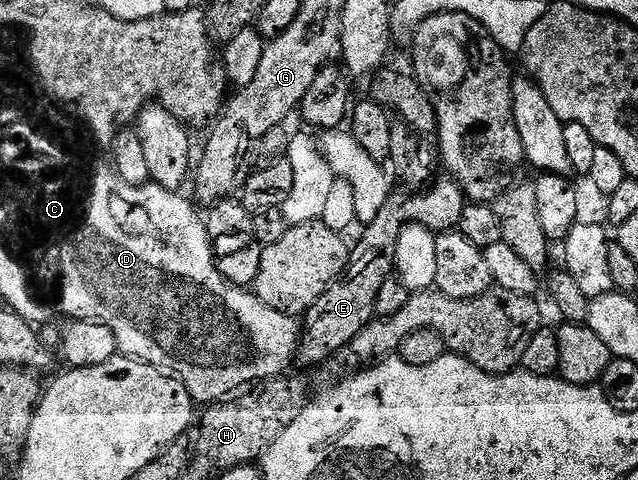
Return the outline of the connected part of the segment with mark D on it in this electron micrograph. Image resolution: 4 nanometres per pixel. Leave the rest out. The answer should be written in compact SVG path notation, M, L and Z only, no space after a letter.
M116 171L98 172L99 182L96 183L95 197L92 203L92 224L79 232L66 237L67 247L63 251L63 269L65 281L64 304L60 314L68 320L94 320L98 324L106 324L110 332L114 332L114 340L118 340L118 351L125 358L136 358L147 366L155 366L157 370L165 371L173 376L178 376L180 381L190 392L193 403L215 404L229 396L235 395L241 388L251 387L257 382L264 382L268 378L279 378L284 370L297 357L300 349L300 335L302 326L293 315L283 314L270 304L262 304L262 300L255 293L249 292L243 286L236 286L228 282L218 272L216 257L212 254L212 245L208 239L208 228L202 214L195 210L197 207L191 201L183 198L183 193L167 190L155 184L135 186L126 184L116 175Z

